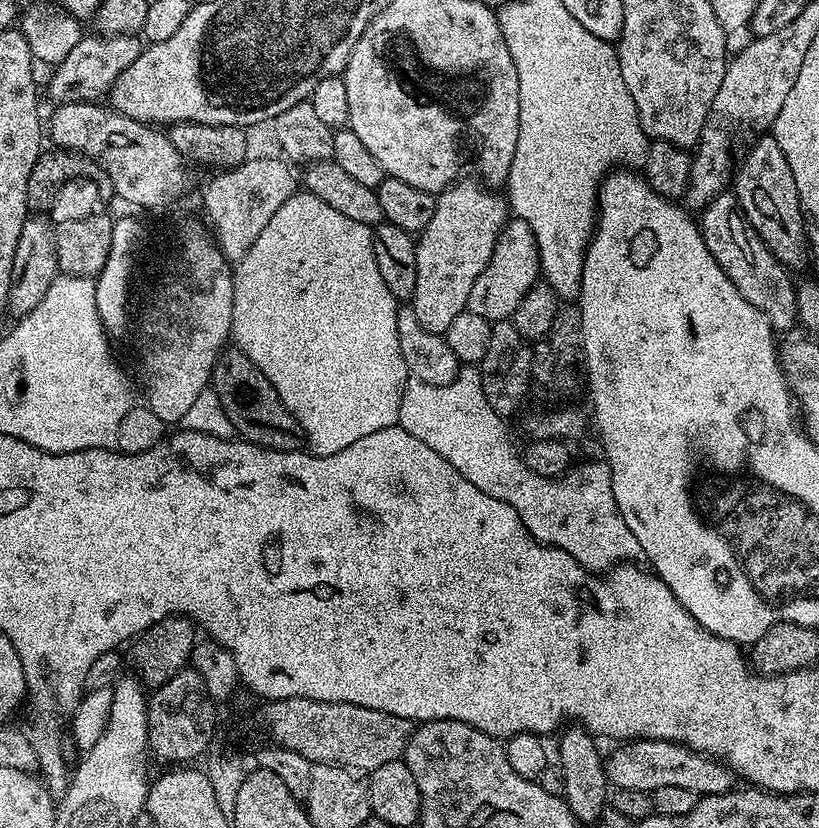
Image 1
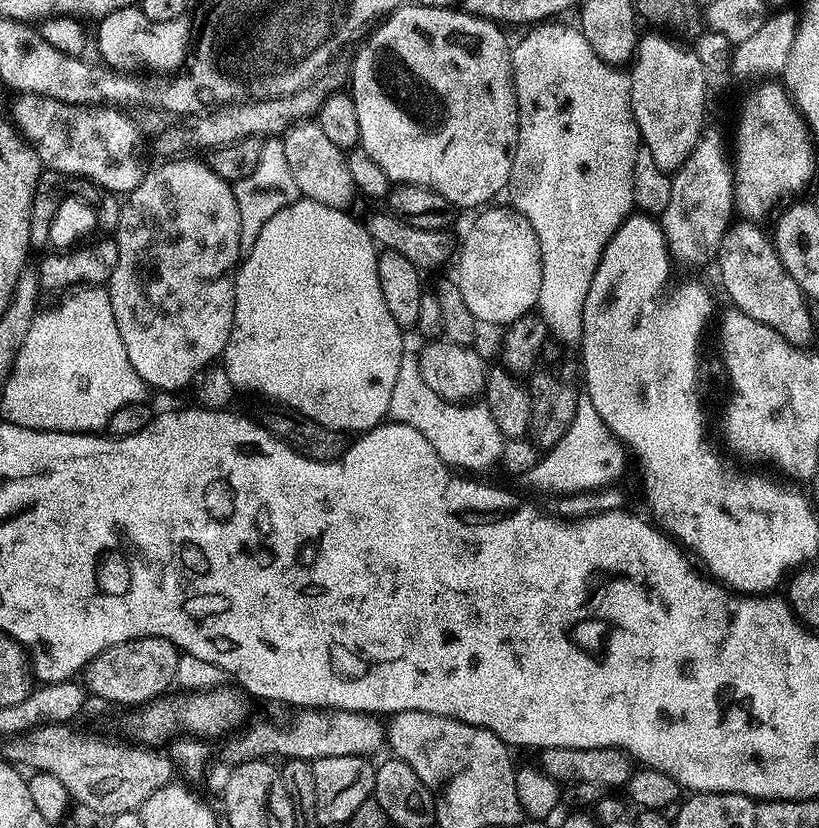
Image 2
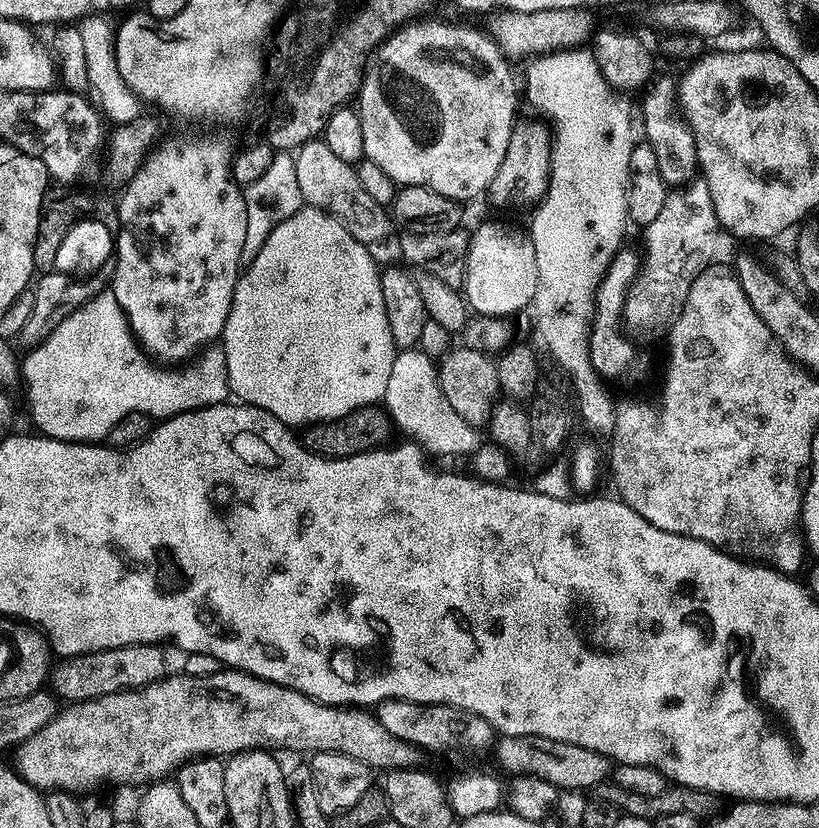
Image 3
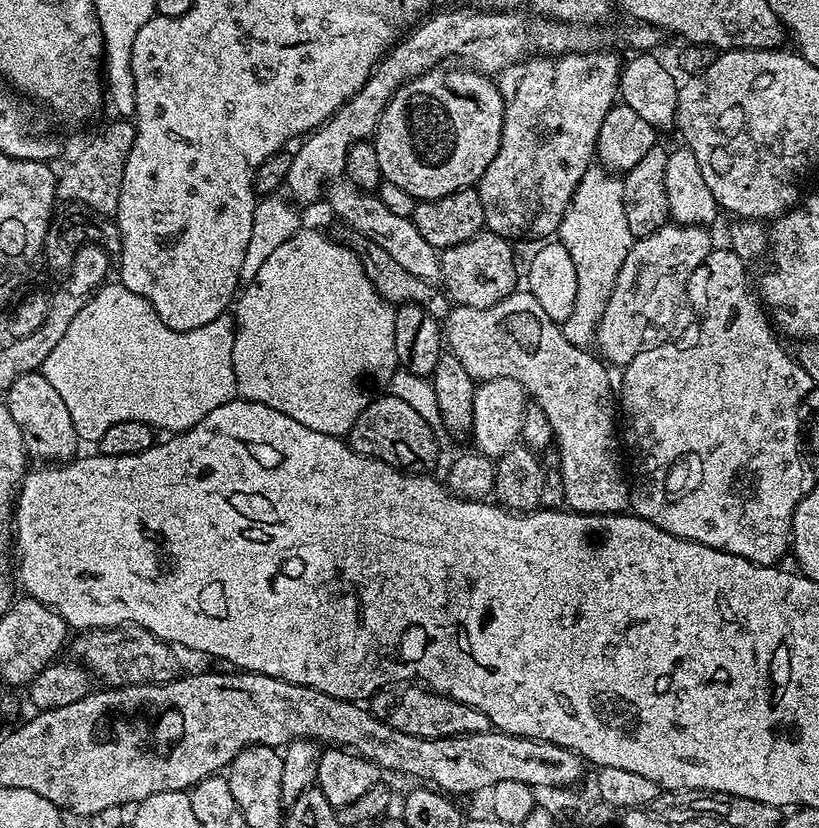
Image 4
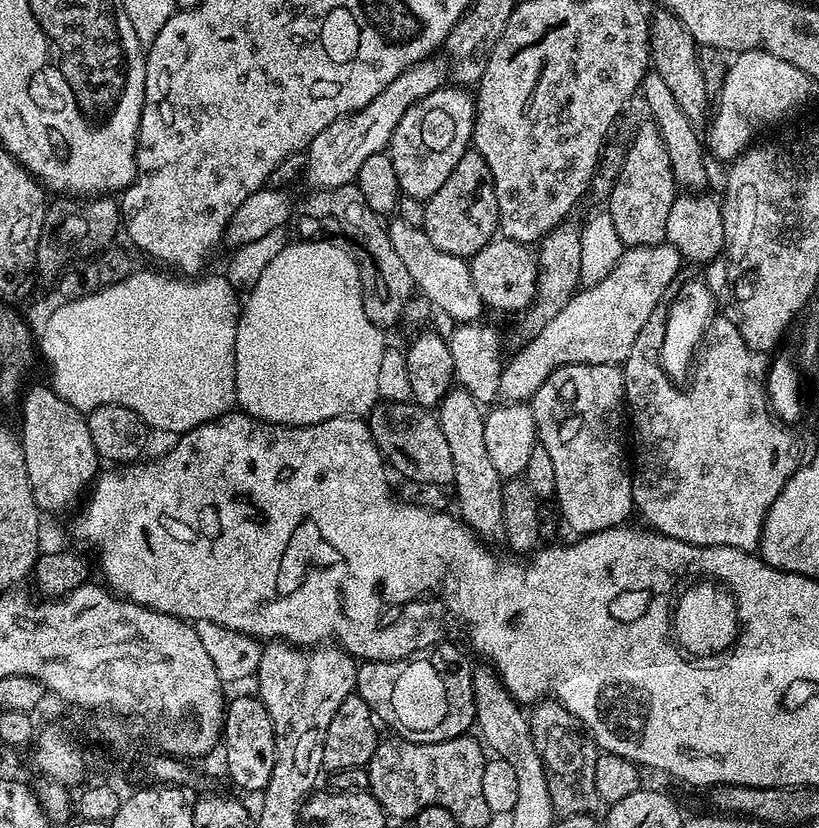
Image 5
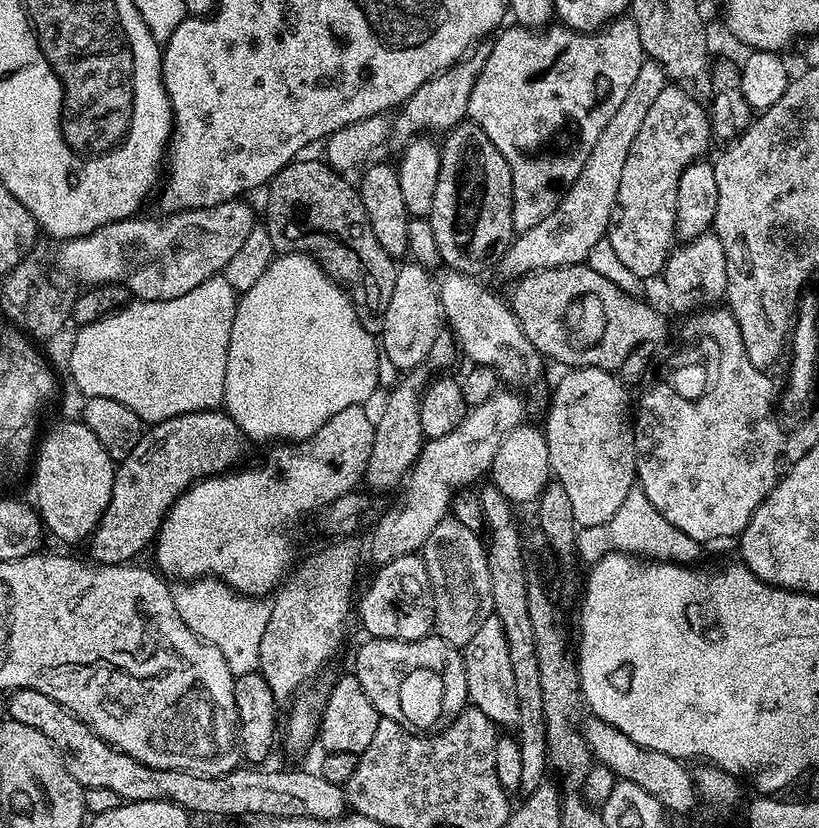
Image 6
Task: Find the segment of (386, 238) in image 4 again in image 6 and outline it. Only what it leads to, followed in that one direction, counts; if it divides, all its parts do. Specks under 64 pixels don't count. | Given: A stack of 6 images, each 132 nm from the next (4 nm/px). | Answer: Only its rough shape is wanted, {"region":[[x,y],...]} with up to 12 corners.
{"region":[[477,277],[438,280],[459,351],[505,385],[532,388],[545,357]]}

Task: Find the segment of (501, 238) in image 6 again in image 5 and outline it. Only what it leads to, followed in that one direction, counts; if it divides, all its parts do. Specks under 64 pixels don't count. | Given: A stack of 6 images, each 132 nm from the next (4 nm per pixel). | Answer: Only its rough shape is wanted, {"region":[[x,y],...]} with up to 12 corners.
{"region":[[470,150],[428,197],[424,233],[471,258],[500,226],[490,166]]}

